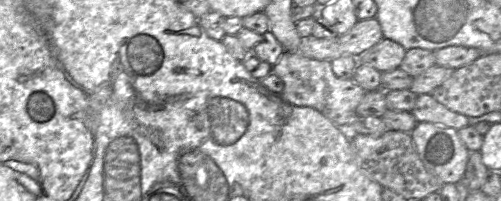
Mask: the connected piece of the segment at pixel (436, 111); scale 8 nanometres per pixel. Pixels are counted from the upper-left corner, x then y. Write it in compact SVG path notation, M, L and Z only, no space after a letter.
M430 94L418 95L411 113L417 123L434 123L456 130L470 126L467 116L447 109Z

